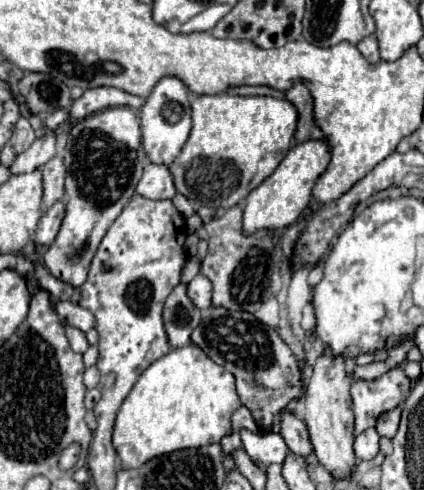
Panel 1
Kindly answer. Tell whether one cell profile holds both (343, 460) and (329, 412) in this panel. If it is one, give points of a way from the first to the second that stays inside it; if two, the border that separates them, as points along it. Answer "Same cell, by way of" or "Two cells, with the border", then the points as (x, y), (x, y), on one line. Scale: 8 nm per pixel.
Same cell, by way of (325, 434)

